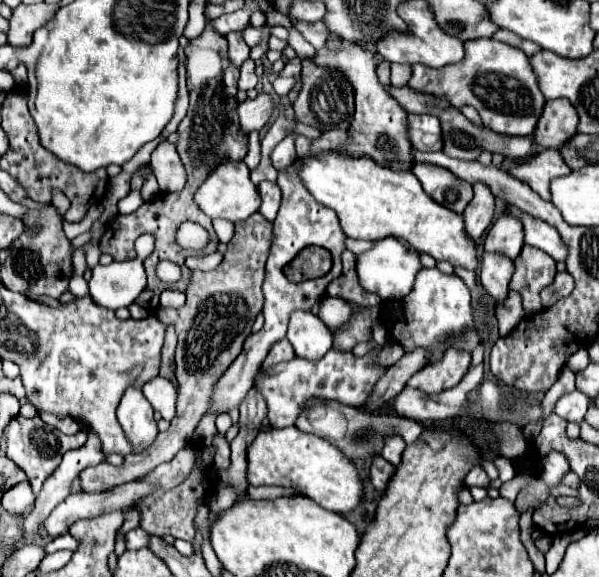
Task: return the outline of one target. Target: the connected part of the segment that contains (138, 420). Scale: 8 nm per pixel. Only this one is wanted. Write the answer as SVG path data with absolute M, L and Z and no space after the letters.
M128 388L118 406L118 422L132 446L132 454L146 452L158 436L154 410L140 388Z

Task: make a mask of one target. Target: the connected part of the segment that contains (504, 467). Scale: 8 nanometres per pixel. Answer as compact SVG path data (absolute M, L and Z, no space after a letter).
M496 458L494 464L500 470L500 480L502 482L508 482L508 480L512 480L516 476L516 462L514 460L510 460L510 458Z

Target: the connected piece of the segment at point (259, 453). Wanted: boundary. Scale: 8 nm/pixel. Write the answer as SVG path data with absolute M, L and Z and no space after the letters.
M296 426L260 430L248 448L248 482L252 486L284 486L314 498L322 508L348 514L364 500L364 486L358 468L330 442L306 434Z

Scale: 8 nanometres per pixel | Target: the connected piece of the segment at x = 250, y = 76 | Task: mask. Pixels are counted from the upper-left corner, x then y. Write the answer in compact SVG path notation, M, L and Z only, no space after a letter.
M248 58L248 60L242 64L242 68L240 68L240 80L238 80L238 88L240 88L240 90L252 90L252 88L256 86L258 76L254 74L254 68L256 68L256 64L254 64L252 58Z

